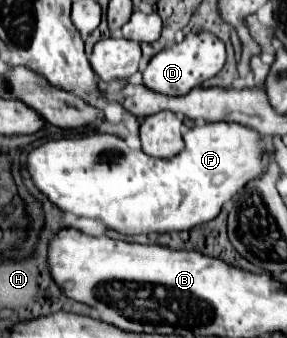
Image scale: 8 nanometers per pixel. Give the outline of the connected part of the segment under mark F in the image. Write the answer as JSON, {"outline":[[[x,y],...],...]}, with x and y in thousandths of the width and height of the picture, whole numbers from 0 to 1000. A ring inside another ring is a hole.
{"outline":[[[833,364],[679,370],[638,399],[645,435],[596,470],[533,470],[491,441],[456,441],[422,405],[380,393],[310,393],[282,405],[220,405],[164,417],[94,459],[94,506],[122,553],[213,624],[268,642],[345,648],[373,678],[422,695],[519,695],[652,683],[742,654],[777,601],[798,595],[854,541],[916,512],[916,459],[937,453],[937,417],[895,388]]]}

